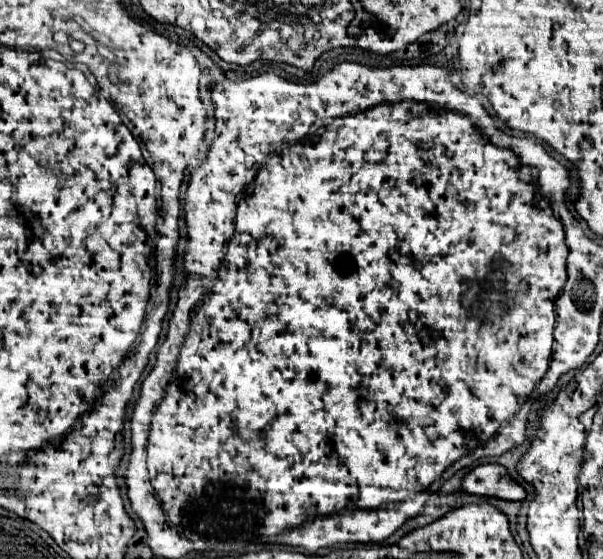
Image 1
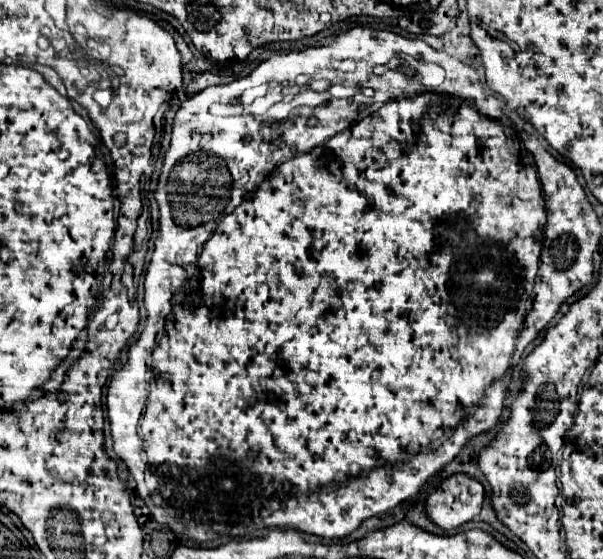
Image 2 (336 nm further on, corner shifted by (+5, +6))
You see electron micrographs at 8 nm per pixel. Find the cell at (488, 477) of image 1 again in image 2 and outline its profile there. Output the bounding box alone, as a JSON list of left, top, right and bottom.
[425,473,485,527]

